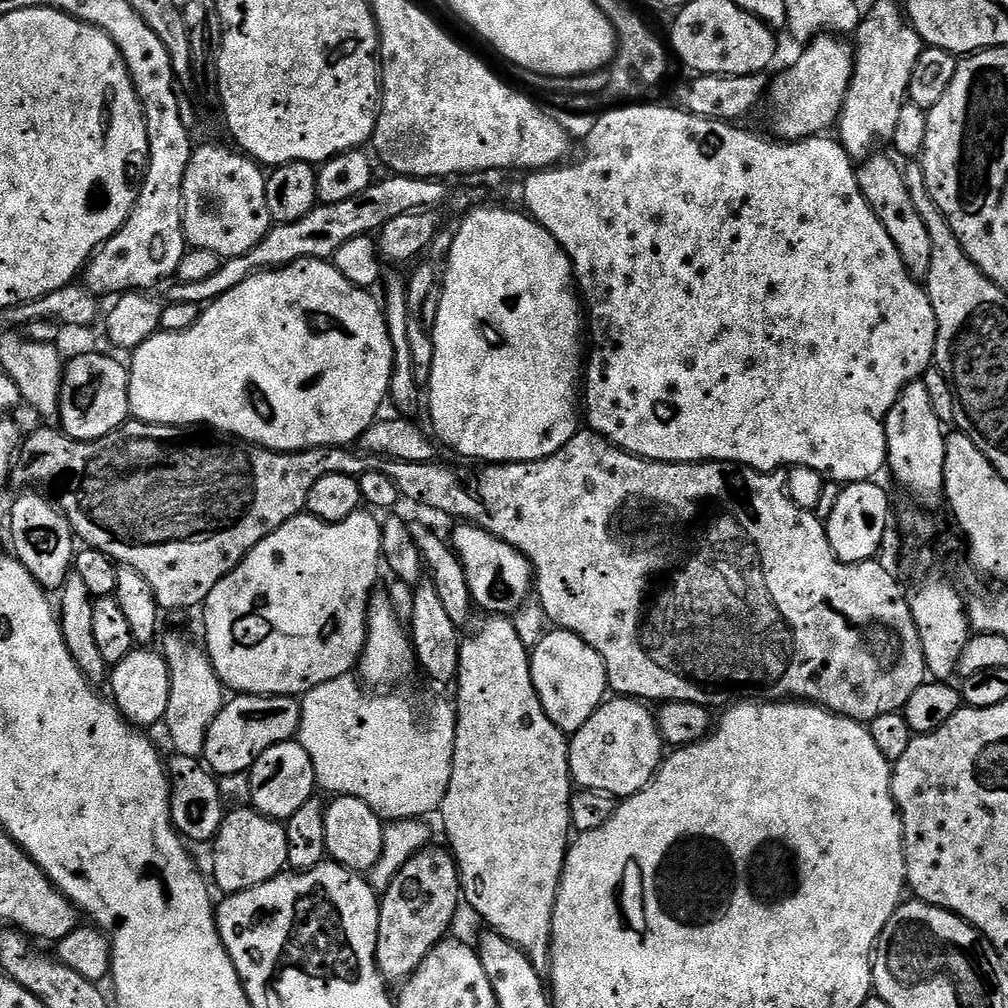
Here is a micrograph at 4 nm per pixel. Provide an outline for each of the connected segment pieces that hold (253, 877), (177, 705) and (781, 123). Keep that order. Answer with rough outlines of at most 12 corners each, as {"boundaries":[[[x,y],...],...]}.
{"boundaries":[[[251,807],[223,817],[212,849],[221,893],[288,864],[285,825]],[[161,635],[162,721],[173,753],[199,759],[226,702],[207,649]],[[821,34],[770,84],[781,141],[829,131],[854,52]]]}

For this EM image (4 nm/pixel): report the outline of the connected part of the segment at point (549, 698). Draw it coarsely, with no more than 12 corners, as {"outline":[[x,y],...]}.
{"outline":[[551,631],[532,681],[559,732],[586,726],[610,692],[600,655]]}

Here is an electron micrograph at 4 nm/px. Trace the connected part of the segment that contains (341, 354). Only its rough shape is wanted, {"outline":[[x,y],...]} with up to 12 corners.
{"outline":[[328,260],[131,353],[142,424],[349,446],[398,354]]}

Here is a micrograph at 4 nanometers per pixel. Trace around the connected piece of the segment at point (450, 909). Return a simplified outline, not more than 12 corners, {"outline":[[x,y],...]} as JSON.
{"outline":[[422,849],[379,897],[376,969],[403,982],[462,904],[449,849]]}

